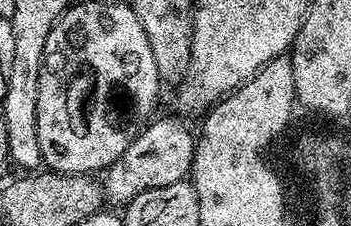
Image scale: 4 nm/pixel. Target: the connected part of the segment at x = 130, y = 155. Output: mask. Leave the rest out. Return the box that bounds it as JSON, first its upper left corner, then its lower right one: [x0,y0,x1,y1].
[102,118,196,209]

